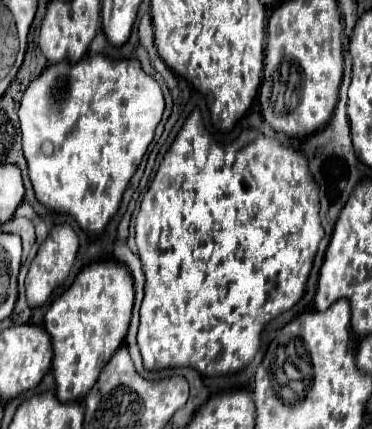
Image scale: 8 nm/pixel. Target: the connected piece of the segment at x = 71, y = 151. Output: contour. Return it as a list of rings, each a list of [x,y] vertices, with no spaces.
[[[90,55],[90,57],[84,57],[82,61],[78,63],[68,63],[68,61],[62,61],[58,65],[50,65],[42,71],[40,77],[36,77],[34,81],[30,81],[30,85],[26,87],[24,95],[22,95],[22,101],[20,101],[20,131],[22,131],[22,145],[24,145],[24,157],[26,157],[26,163],[28,163],[28,175],[30,175],[30,181],[34,185],[34,193],[36,193],[36,199],[38,203],[42,203],[46,209],[50,211],[56,211],[56,213],[66,213],[70,217],[76,219],[76,223],[80,225],[82,231],[90,231],[90,233],[102,233],[110,221],[110,217],[118,211],[120,207],[120,201],[122,201],[122,195],[126,191],[126,185],[130,183],[134,171],[138,169],[152,137],[154,137],[154,131],[156,131],[156,125],[160,123],[162,119],[162,113],[164,113],[164,97],[162,97],[162,89],[158,85],[158,81],[144,73],[142,67],[140,67],[140,61],[136,59],[122,59],[122,61],[112,61],[104,55]]]

